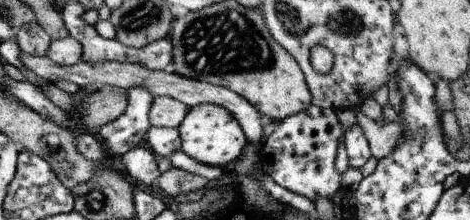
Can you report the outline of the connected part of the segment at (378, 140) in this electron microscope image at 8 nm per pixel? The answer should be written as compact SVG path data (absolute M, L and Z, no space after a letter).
M359 108L353 110L357 114L357 125L369 143L371 156L378 161L388 157L404 137L404 123L399 119L393 123L386 120L386 124L382 124L363 115Z

